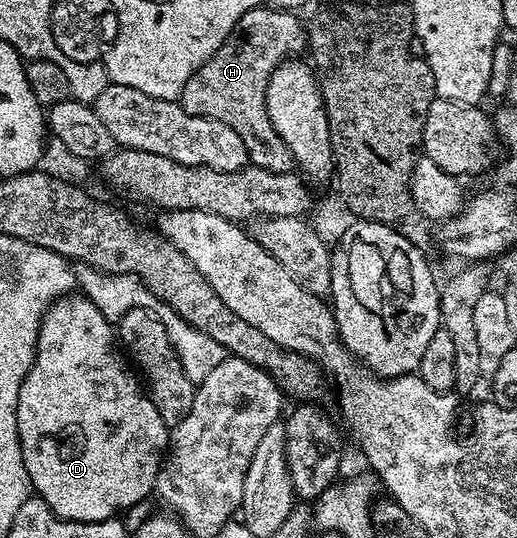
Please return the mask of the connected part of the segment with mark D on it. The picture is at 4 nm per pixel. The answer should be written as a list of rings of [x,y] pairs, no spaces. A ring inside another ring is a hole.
[[[81,295],[59,297],[44,315],[42,326],[38,332],[38,346],[34,352],[34,362],[20,387],[16,419],[18,420],[18,438],[22,448],[22,458],[24,467],[28,471],[31,490],[41,497],[44,503],[48,503],[48,507],[56,516],[63,517],[66,521],[108,521],[115,515],[132,508],[136,503],[147,500],[154,493],[154,484],[168,448],[171,430],[164,423],[164,419],[160,419],[160,411],[156,411],[149,392],[143,388],[135,370],[128,364],[127,358],[116,340],[115,326],[107,317],[100,315],[96,303],[92,303],[87,297]]]

